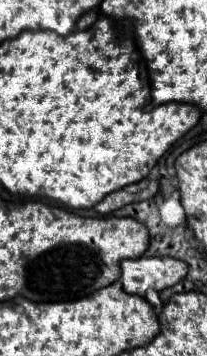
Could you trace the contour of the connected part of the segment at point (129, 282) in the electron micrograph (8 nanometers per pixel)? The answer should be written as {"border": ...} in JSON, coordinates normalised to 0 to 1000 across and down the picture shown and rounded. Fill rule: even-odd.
{"border":[[[681,719],[585,736],[585,798],[604,820],[700,831],[720,809],[797,815],[903,775],[913,747],[826,719]]]}

